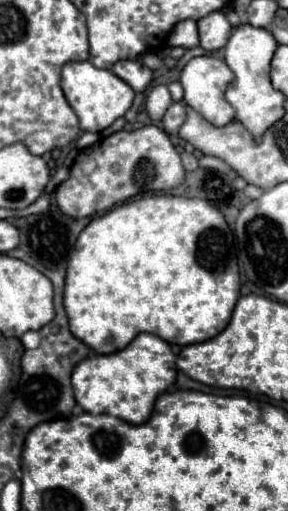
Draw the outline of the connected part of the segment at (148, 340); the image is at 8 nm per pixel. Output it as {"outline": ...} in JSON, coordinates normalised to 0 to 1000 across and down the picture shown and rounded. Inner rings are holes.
{"outline":[[[483,652],[434,683],[385,695],[302,695],[247,730],[260,785],[302,808],[372,808],[441,828],[503,828],[531,804],[538,781],[573,769],[615,738],[608,695],[580,667],[524,652]]]}

